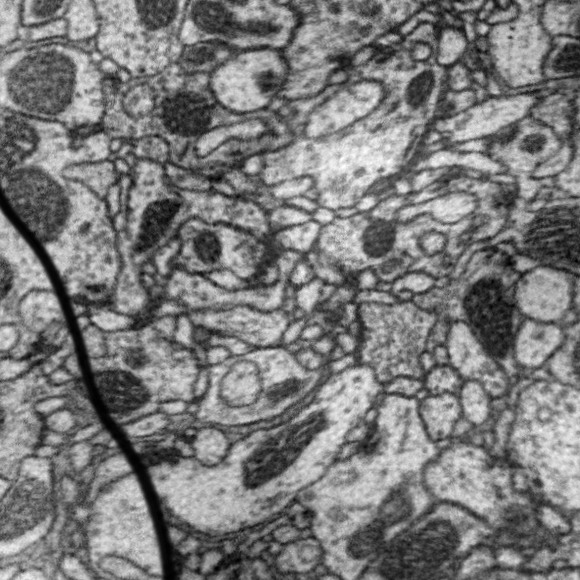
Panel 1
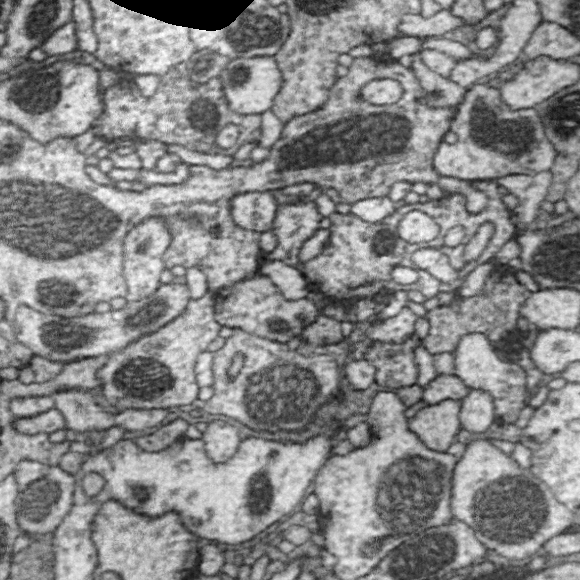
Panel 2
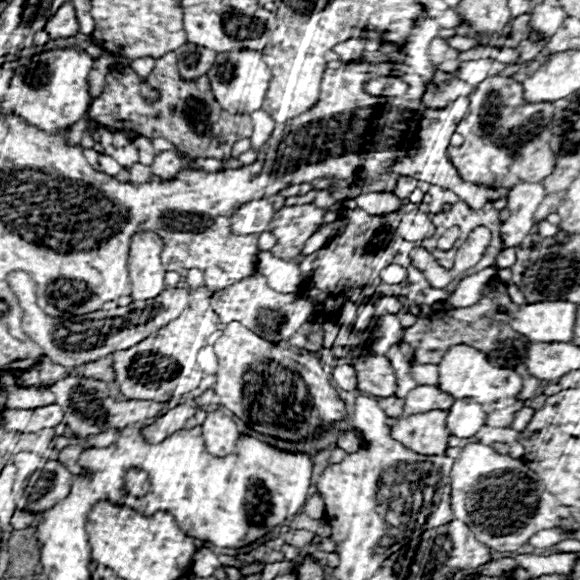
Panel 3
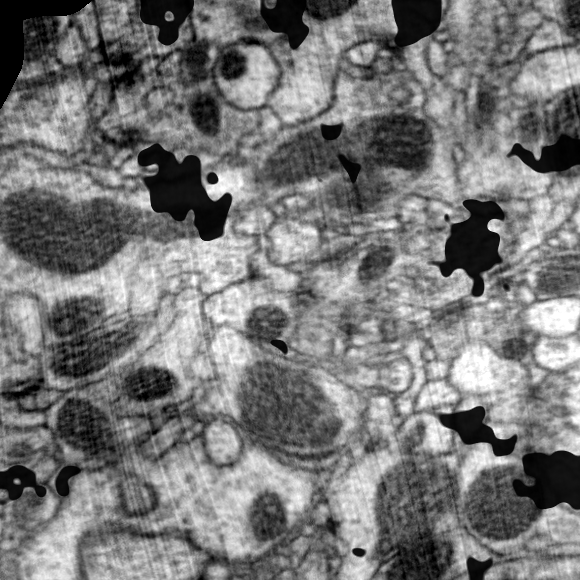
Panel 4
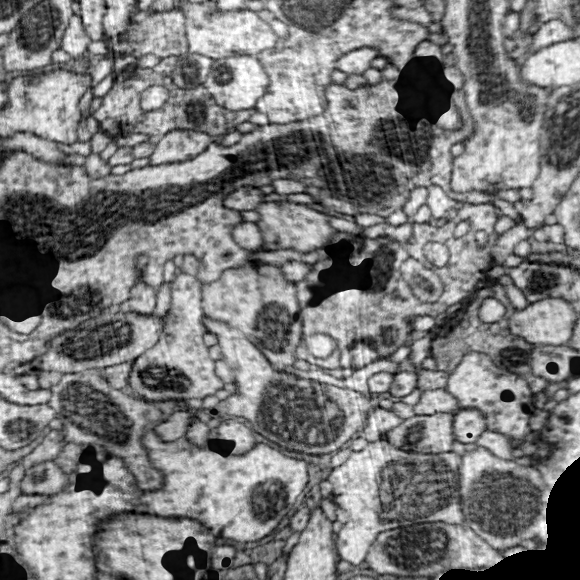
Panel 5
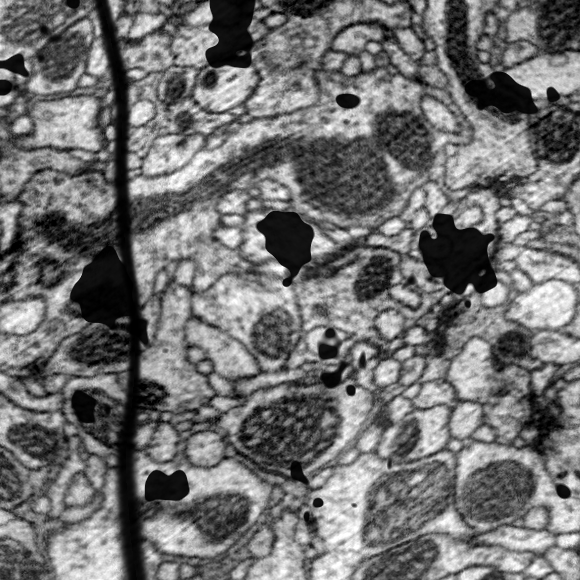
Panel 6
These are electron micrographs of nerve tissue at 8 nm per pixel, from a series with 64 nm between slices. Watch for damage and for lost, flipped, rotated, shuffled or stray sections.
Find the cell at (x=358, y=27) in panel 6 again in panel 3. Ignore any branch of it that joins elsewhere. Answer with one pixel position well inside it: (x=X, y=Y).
(x=352, y=49)

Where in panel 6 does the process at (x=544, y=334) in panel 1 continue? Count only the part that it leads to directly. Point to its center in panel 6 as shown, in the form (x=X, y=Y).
(x=552, y=348)

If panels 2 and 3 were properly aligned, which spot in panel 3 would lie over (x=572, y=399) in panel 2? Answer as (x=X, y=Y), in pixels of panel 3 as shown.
(x=567, y=401)

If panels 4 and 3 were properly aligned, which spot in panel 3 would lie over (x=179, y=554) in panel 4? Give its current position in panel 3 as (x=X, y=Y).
(x=167, y=540)

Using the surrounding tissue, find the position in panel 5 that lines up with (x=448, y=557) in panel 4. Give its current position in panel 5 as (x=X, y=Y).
(x=447, y=543)

